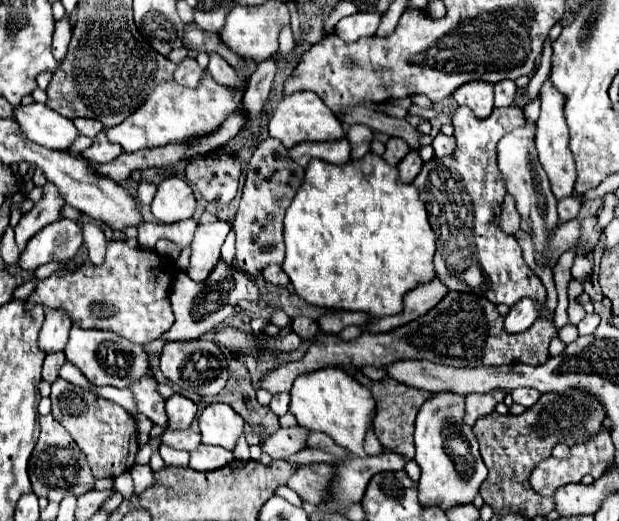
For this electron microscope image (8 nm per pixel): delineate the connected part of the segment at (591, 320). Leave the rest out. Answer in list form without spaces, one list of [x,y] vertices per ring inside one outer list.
[[[586,315],[580,323],[578,323],[578,335],[590,335],[596,331],[600,323],[600,317],[598,315]]]

